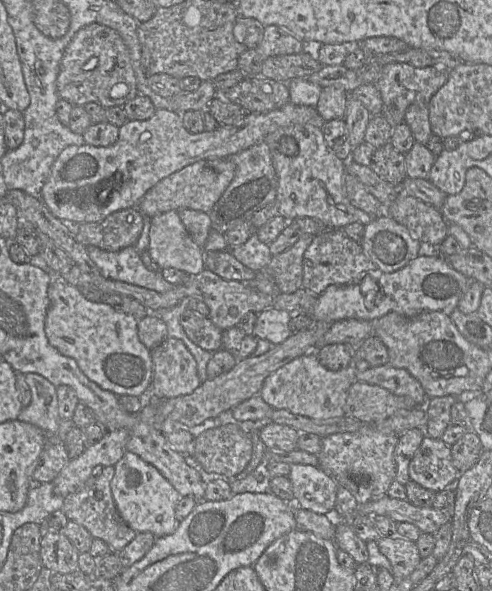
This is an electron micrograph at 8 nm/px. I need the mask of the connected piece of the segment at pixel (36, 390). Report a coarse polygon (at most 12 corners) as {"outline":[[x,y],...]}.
{"outline":[[36,373],[24,375],[30,404],[18,420],[57,436],[56,386]]}

